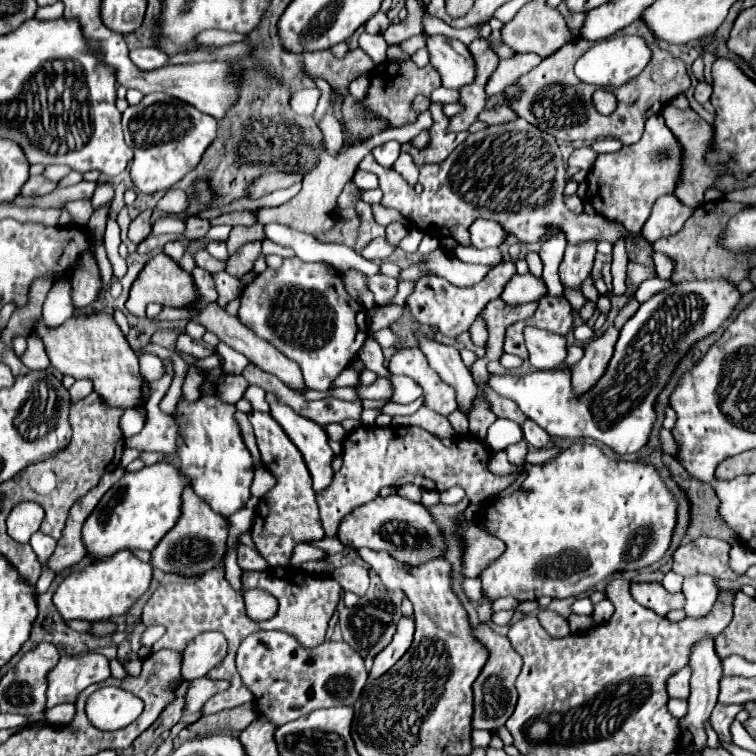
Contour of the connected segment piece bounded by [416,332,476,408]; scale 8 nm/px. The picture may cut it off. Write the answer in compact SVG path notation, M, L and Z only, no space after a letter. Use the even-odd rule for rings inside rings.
M416 332L416 338L418 338L418 348L424 352L432 368L442 376L444 382L454 386L458 404L462 408L470 408L476 396L476 384L472 374L464 366L460 352L454 346L440 344L422 332Z

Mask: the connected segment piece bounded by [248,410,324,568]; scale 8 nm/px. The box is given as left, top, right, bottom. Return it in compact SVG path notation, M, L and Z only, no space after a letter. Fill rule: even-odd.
M252 410L248 414L248 418L254 426L256 442L258 442L260 454L262 454L262 462L278 480L276 488L260 498L260 504L256 506L256 518L254 518L254 526L252 526L250 534L252 534L252 540L256 542L258 552L264 556L264 560L270 566L274 566L274 568L286 566L288 556L292 554L296 544L300 544L302 540L322 540L324 538L322 522L318 516L316 494L312 490L310 472L304 464L302 454L298 452L294 442L290 442L286 432L282 432L280 424L276 424L276 420L270 416L270 412Z

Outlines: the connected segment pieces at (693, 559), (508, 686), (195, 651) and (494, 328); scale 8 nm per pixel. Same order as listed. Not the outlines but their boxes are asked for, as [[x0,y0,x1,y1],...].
[[672,538,740,580],[472,624,522,730],[182,632,226,680],[482,298,538,360]]

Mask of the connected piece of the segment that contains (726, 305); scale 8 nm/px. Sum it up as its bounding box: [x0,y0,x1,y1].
[488,278,742,456]

